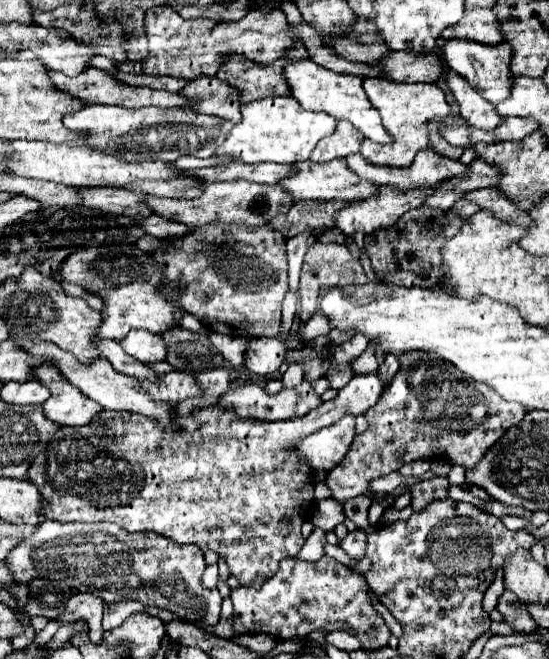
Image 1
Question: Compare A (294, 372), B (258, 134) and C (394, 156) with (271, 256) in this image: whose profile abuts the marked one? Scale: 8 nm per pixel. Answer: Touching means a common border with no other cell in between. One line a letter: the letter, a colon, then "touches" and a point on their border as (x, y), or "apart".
A: apart
B: apart
C: apart

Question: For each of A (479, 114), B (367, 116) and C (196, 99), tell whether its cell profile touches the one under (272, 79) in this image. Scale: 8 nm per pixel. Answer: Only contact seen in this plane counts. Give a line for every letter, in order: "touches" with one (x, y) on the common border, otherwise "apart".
A: apart
B: touches (284, 79)
C: touches (229, 87)

